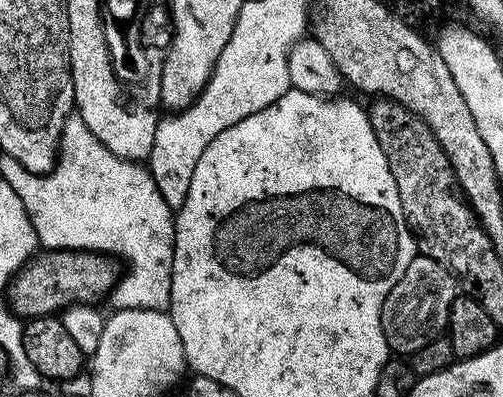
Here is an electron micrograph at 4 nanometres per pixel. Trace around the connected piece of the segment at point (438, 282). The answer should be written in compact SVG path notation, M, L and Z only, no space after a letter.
M414 256L382 308L382 330L391 350L411 355L443 336L450 323L450 308L459 296L460 282L445 265L435 259Z

